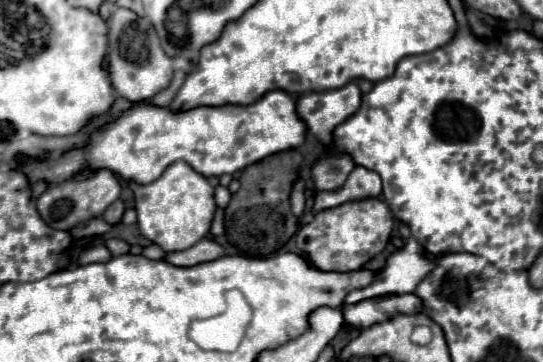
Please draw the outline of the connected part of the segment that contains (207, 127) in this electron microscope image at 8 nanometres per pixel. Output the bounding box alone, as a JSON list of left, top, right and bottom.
[27,90,307,184]

